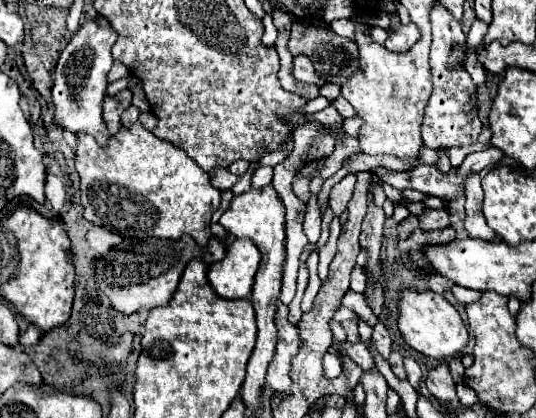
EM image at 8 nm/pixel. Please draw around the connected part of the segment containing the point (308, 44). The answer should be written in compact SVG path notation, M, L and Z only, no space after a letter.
M293 22L287 48L289 48L289 52L293 56L305 54L307 58L311 58L315 70L319 70L319 74L323 74L323 78L327 78L327 82L345 84L355 72L359 72L359 50L357 50L357 44L353 40L341 38L335 32L325 30L325 28L315 28L315 26L305 26L301 22Z

